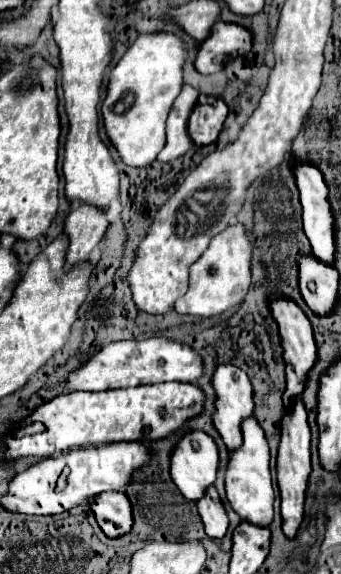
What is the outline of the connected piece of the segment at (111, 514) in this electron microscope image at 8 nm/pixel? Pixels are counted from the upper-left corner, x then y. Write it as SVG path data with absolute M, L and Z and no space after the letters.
M100 493L90 503L90 509L108 537L120 537L130 531L132 509L124 493Z

